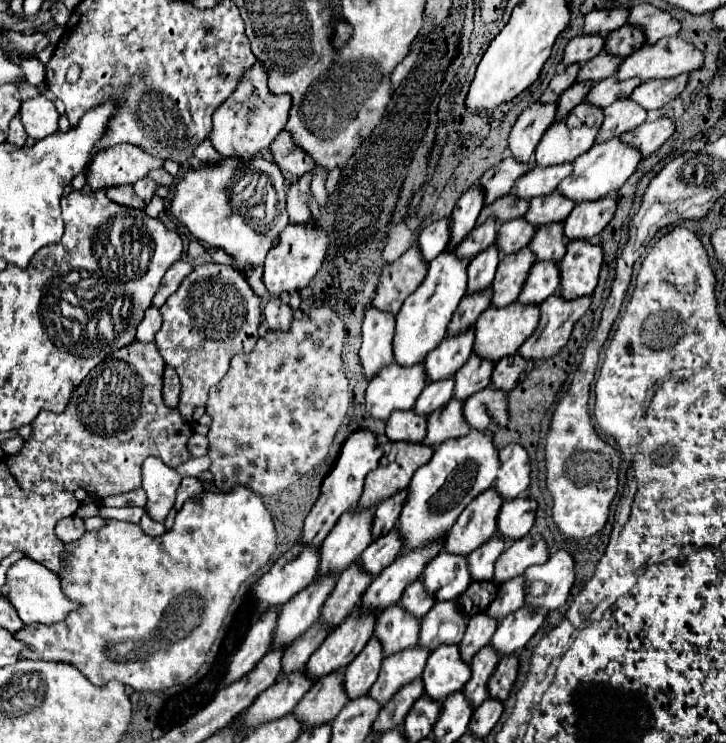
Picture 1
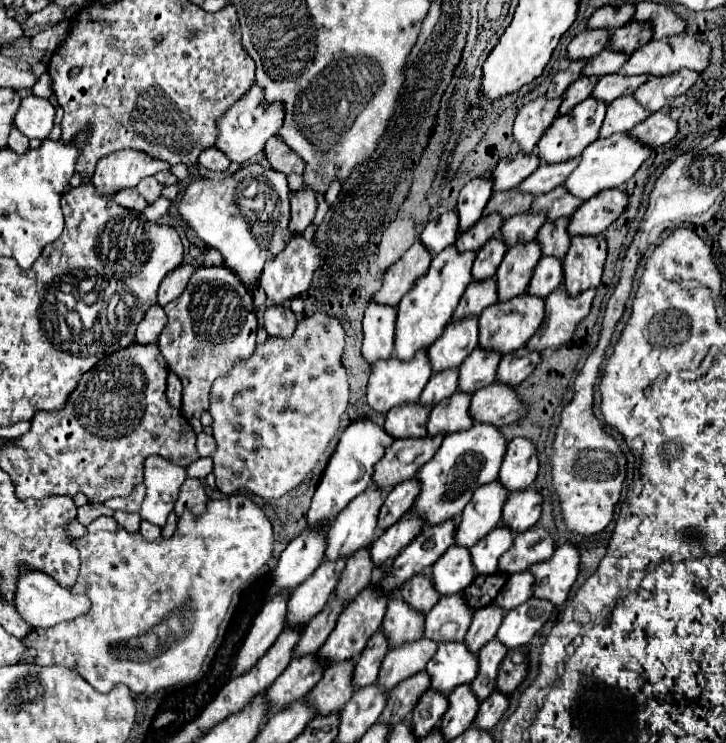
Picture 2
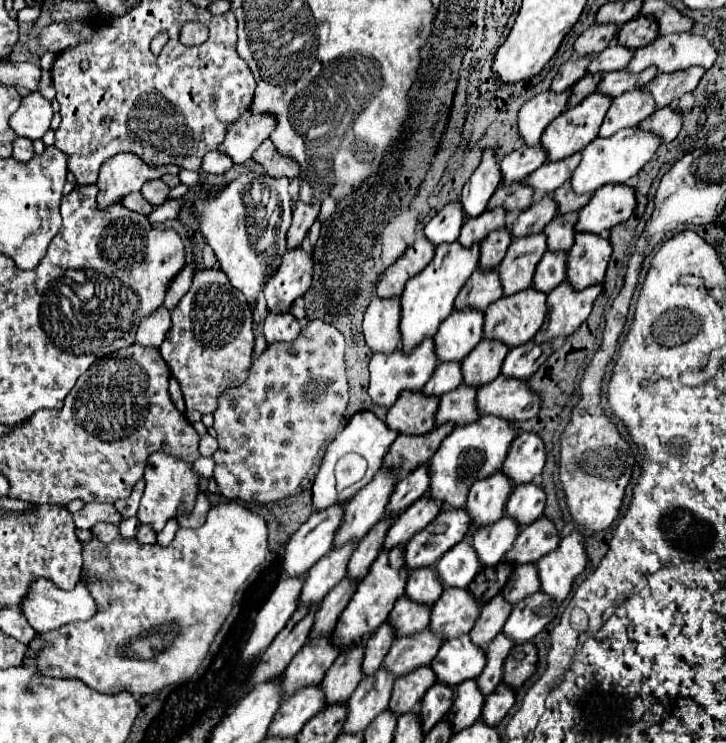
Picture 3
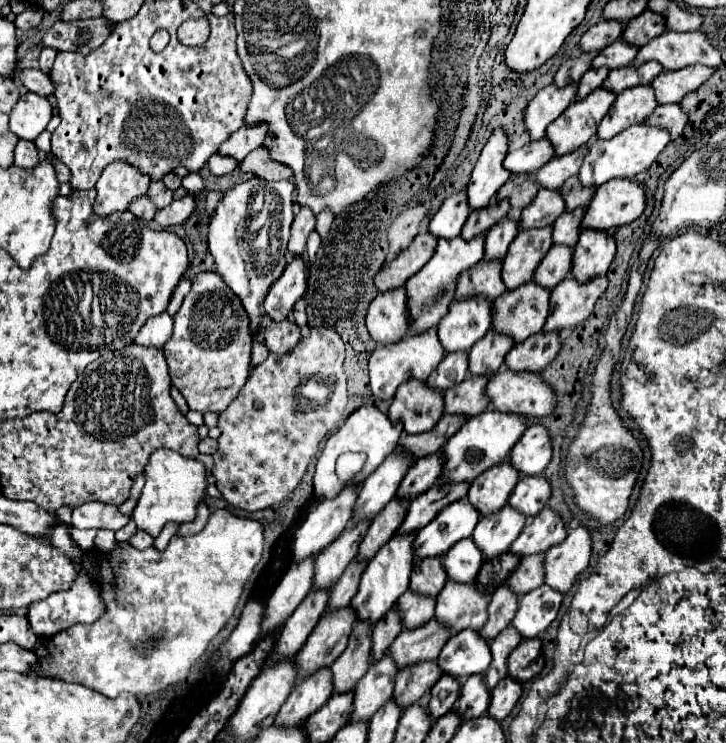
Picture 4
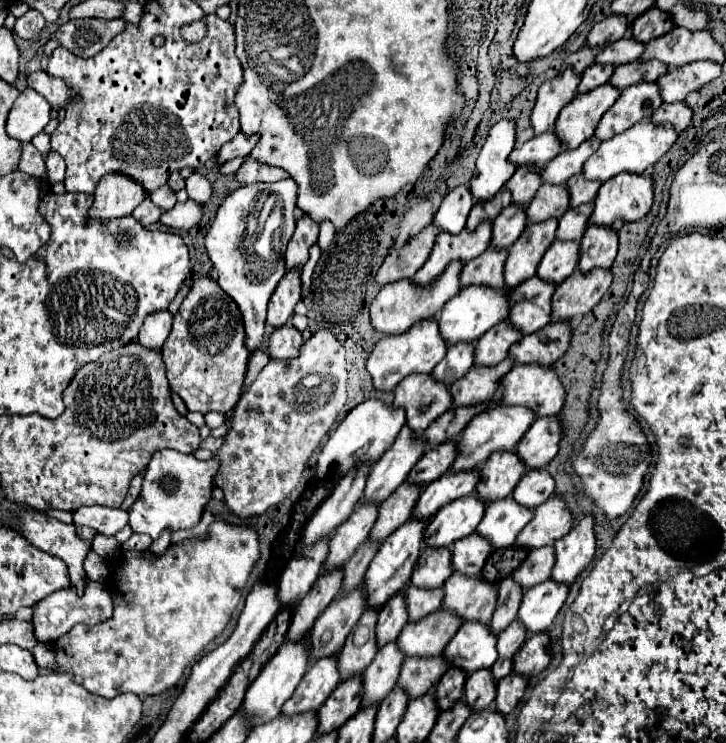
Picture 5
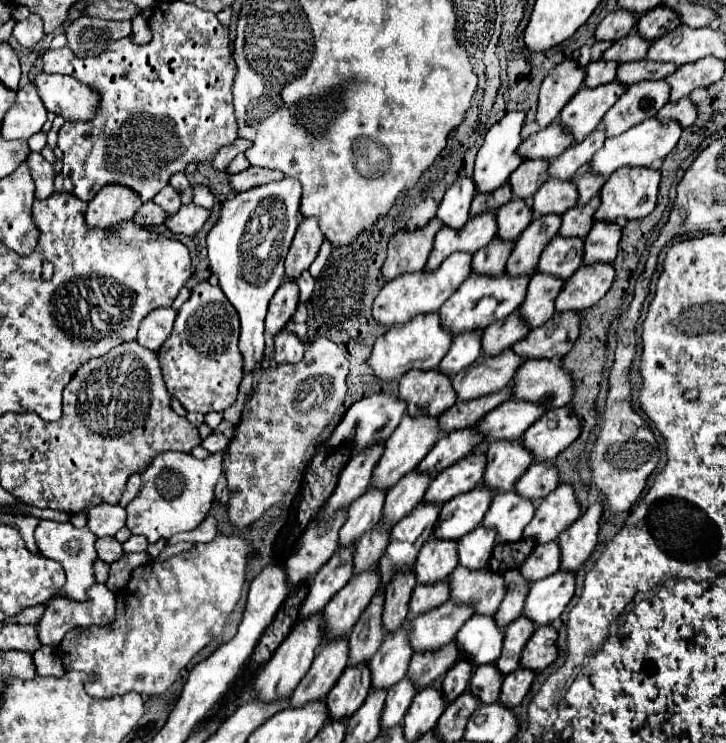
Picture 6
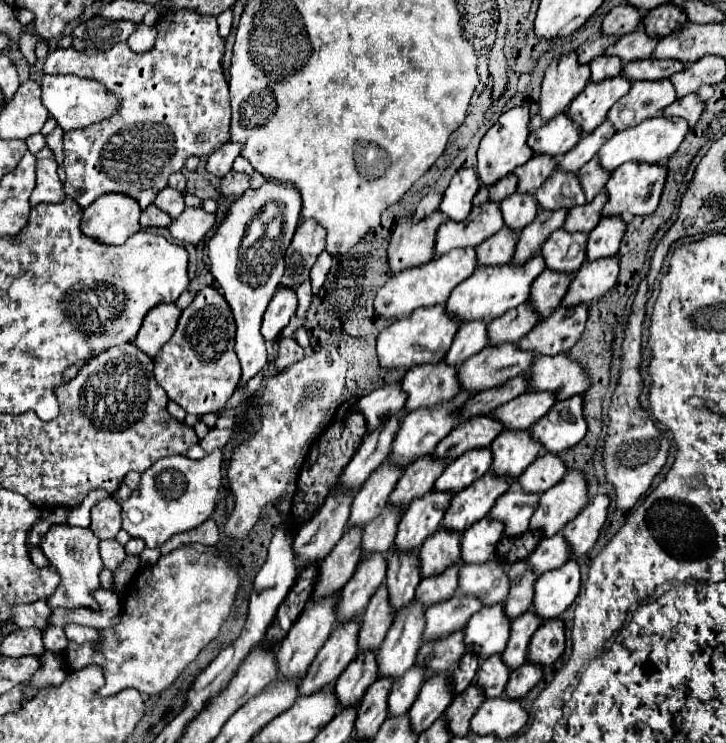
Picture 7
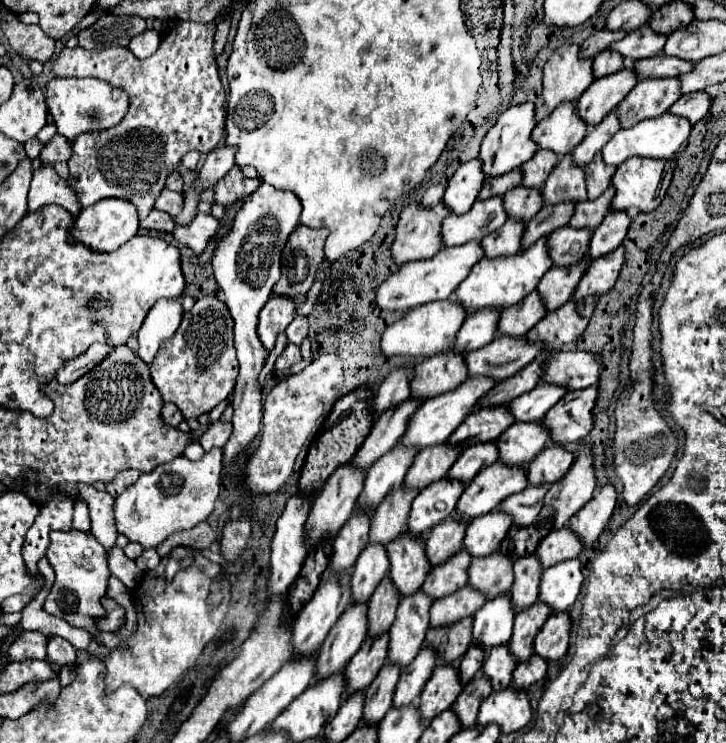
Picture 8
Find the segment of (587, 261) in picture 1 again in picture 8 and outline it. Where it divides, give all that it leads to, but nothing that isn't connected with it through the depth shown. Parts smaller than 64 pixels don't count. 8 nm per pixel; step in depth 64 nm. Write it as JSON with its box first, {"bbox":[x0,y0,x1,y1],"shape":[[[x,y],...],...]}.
{"bbox":[590,210,630,258],"shape":[[[610,210],[610,214],[604,218],[604,222],[594,230],[590,240],[590,256],[600,258],[616,246],[622,244],[628,228],[630,228],[630,216],[624,210]]]}

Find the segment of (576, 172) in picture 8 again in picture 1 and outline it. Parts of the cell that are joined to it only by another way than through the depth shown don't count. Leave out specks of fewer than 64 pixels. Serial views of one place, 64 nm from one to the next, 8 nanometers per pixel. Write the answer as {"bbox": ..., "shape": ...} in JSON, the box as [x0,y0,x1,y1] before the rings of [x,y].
{"bbox":[498,218,536,254],"shape":[[[514,218],[512,222],[504,222],[498,226],[498,248],[502,254],[512,254],[514,250],[522,250],[530,244],[536,226],[526,222],[524,218]]]}

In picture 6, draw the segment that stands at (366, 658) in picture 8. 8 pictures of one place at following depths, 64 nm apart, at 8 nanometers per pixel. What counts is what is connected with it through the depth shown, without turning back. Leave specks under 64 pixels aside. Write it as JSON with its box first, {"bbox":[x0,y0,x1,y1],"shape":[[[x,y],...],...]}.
{"bbox":[326,662,370,720],"shape":[[[368,662],[348,666],[326,698],[326,704],[330,710],[330,720],[340,720],[340,718],[352,716],[362,706],[368,692],[370,692]]]}

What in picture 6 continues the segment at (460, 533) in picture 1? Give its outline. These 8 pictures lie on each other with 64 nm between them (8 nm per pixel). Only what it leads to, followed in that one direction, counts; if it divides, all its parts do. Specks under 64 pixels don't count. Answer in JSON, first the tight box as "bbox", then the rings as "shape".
{"bbox":[484,440,534,492],"shape":[[[498,440],[492,442],[486,450],[488,466],[484,472],[484,486],[490,486],[494,492],[512,490],[516,480],[528,470],[534,462],[532,452],[520,440]]]}

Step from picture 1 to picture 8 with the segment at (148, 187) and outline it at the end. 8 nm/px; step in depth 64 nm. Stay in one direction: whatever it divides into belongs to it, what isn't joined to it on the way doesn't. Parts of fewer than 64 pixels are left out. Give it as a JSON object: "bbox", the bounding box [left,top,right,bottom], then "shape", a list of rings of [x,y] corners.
{"bbox":[156,188,184,216],"shape":[[[164,188],[156,200],[156,210],[162,210],[162,212],[168,212],[170,216],[176,216],[176,214],[180,214],[182,204],[184,204],[184,198],[180,192],[170,192],[168,188]]]}

